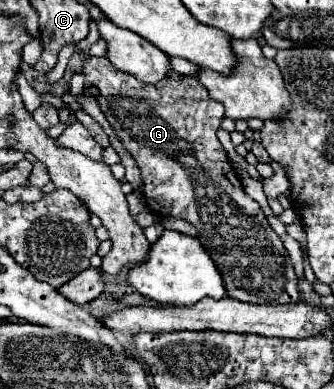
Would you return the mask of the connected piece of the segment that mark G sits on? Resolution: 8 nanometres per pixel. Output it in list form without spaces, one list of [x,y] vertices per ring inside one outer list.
[[[89,57],[83,65],[85,85],[95,85],[99,89],[99,105],[115,129],[123,147],[133,155],[143,177],[143,193],[147,205],[161,217],[185,219],[199,229],[201,245],[207,249],[215,267],[219,269],[225,291],[229,297],[245,303],[297,303],[299,287],[293,273],[293,263],[285,249],[277,249],[273,243],[281,243],[267,223],[257,201],[253,201],[245,191],[227,159],[225,149],[217,139],[217,129],[223,119],[223,105],[209,97],[209,91],[193,77],[185,81],[165,79],[159,85],[145,85],[133,75],[123,73],[111,65],[107,57]]]

